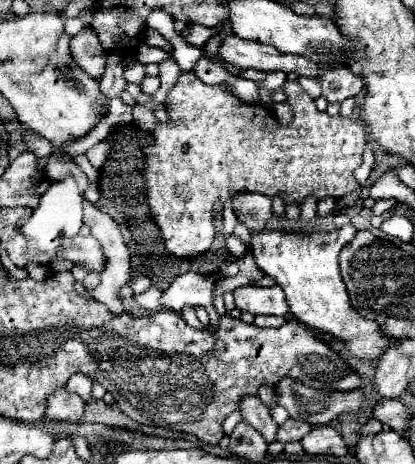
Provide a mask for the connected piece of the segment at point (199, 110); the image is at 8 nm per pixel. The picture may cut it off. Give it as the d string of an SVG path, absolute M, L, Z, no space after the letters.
M187 71L181 73L179 81L163 101L167 111L167 121L157 123L155 129L151 129L153 145L149 145L145 151L141 151L141 147L131 151L131 147L127 149L125 145L121 149L121 131L117 133L111 153L99 175L101 199L95 203L95 207L105 211L119 223L125 245L135 257L141 257L147 263L149 273L145 275L153 281L153 287L157 287L159 291L165 291L165 287L169 287L169 283L177 275L185 275L191 271L201 275L213 275L219 271L221 265L231 261L231 255L227 251L217 251L217 253L209 251L201 255L210 249L214 240L215 201L225 203L235 193L255 191L271 199L283 197L285 205L289 203L301 205L307 197L315 197L317 201L323 197L339 199L359 187L357 179L353 177L353 171L363 163L363 149L365 149L363 121L359 117L343 119L341 115L331 117L327 113L317 111L315 99L309 97L295 81L287 81L283 85L283 93L287 97L285 103L293 111L293 121L289 125L279 123L279 119L269 107L261 103L255 105L243 103L229 91L221 87L205 85L199 77L195 77L193 71Z

